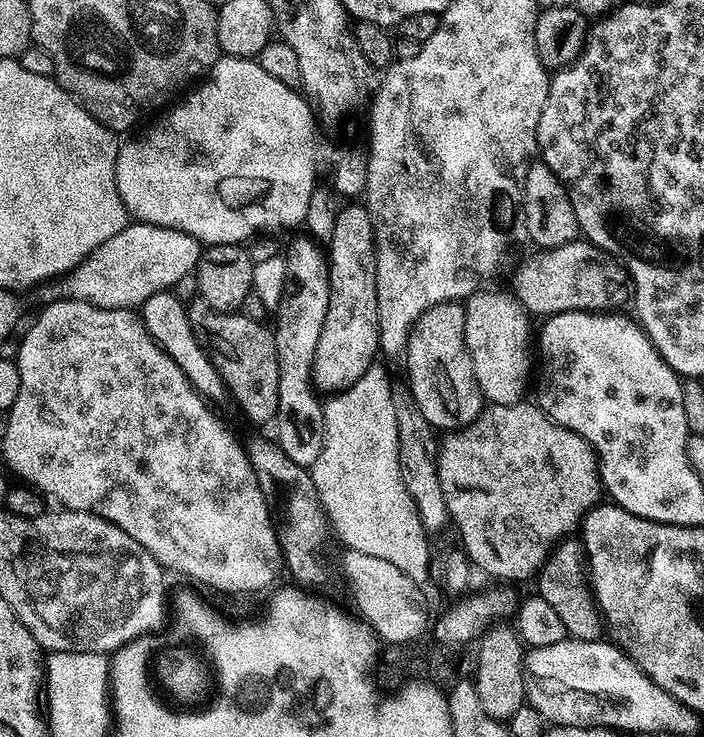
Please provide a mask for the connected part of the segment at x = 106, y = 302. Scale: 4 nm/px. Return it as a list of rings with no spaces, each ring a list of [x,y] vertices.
[[[129,223],[114,237],[89,253],[64,277],[47,283],[40,291],[43,303],[58,299],[86,301],[100,309],[139,308],[154,293],[173,289],[180,278],[195,271],[202,245],[192,235],[153,224]]]

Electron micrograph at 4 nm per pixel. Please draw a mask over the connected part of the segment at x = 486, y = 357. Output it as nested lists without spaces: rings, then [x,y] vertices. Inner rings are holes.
[[[477,290],[473,292],[467,300],[465,301],[464,307],[464,338],[467,342],[468,352],[471,355],[471,362],[474,366],[475,377],[478,379],[478,386],[480,392],[483,394],[484,399],[487,403],[498,404],[498,405],[508,405],[519,403],[525,396],[523,396],[526,386],[530,384],[530,379],[532,373],[530,374],[530,366],[532,364],[533,367],[533,359],[532,362],[530,360],[530,316],[529,313],[525,311],[525,309],[521,306],[519,300],[515,298],[513,295],[509,293],[502,294],[500,292],[484,292],[488,290]]]

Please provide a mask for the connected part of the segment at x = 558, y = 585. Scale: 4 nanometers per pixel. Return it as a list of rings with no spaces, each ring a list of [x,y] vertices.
[[[565,538],[548,554],[538,573],[540,595],[562,618],[568,636],[573,640],[598,640],[602,636],[602,617],[596,605],[596,595],[592,592],[590,573],[586,567],[584,545],[579,539]]]

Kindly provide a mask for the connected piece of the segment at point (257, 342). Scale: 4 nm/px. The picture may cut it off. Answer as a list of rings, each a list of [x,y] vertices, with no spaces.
[[[199,298],[187,305],[190,326],[194,338],[204,347],[205,354],[224,379],[225,389],[236,399],[236,404],[256,424],[275,421],[278,410],[278,354],[272,337],[273,329],[267,323],[248,318],[240,312],[215,312],[209,304]]]

